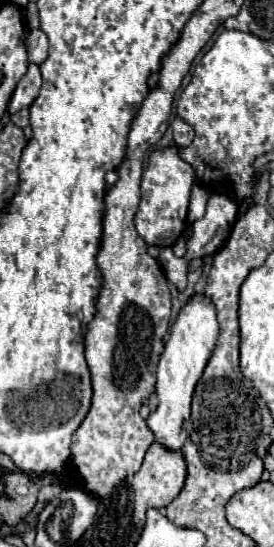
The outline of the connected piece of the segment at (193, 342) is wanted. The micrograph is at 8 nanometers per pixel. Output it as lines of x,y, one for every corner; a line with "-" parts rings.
192,295
188,303
178,311
174,325
170,327
170,339
166,341
166,349
158,363
158,381
156,381
156,395
158,395
158,409
150,413
148,427
154,431
156,441
168,449
180,449
188,439
186,423
190,419
190,401
196,383
200,381
204,367
216,347
218,339
218,321
214,303
204,295

